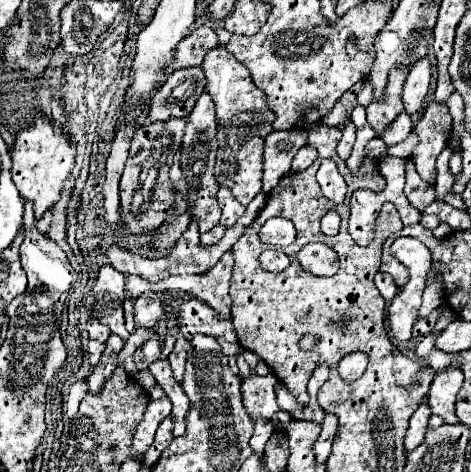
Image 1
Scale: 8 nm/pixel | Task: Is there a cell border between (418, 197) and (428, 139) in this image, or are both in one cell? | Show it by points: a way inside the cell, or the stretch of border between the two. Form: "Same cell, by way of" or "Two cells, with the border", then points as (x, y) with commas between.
Two cells, with the border (411, 158), (414, 166), (416, 166), (417, 173), (419, 173), (419, 177), (425, 183), (434, 186)

